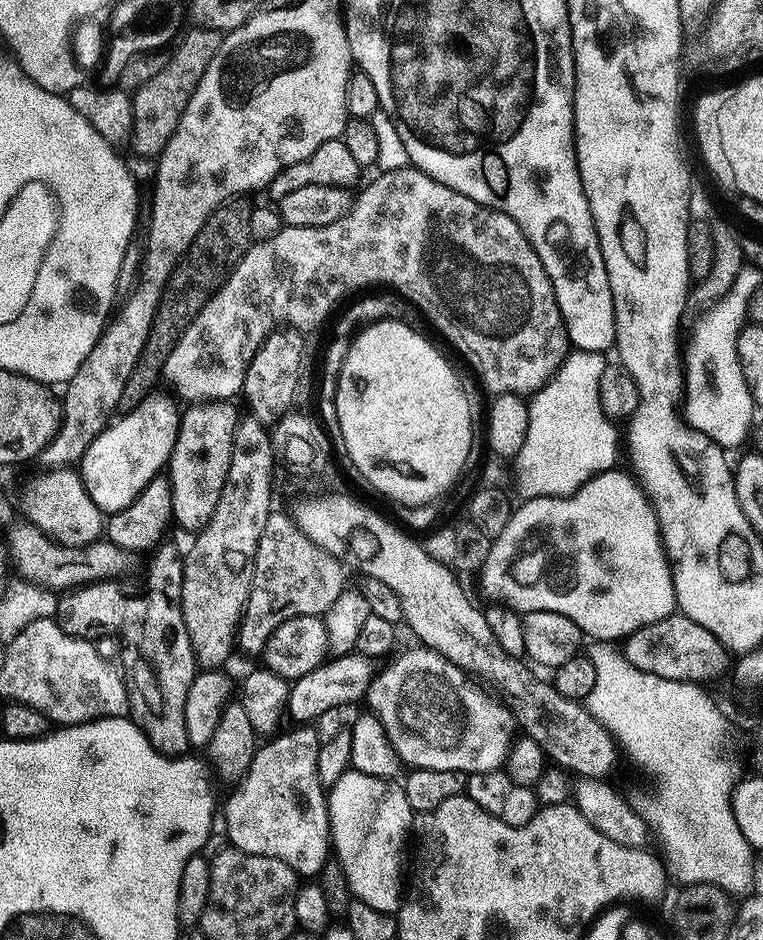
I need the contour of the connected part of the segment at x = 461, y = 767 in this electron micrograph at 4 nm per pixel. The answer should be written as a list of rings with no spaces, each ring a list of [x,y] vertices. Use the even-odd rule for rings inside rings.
[[[421,647],[419,651],[420,658],[410,663],[408,668],[404,664],[390,664],[379,671],[372,685],[368,687],[366,704],[369,704],[372,707],[369,709],[380,717],[380,724],[384,727],[388,741],[394,746],[399,745],[399,755],[406,760],[408,756],[412,768],[454,770],[465,774],[503,769],[504,761],[508,759],[508,750],[518,732],[512,711],[495,695],[485,691],[457,664],[450,662],[433,648]],[[432,696],[440,696],[440,704],[431,704]]]

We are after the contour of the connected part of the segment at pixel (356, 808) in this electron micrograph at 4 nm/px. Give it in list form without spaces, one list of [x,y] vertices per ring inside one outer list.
[[[347,770],[330,785],[327,798],[330,844],[334,849],[335,859],[339,861],[341,870],[344,871],[351,895],[379,912],[399,913],[402,893],[406,888],[404,843],[407,842],[408,836],[410,840],[410,829],[414,824],[414,813],[410,802],[406,802],[403,787],[382,776],[371,776],[355,770]]]

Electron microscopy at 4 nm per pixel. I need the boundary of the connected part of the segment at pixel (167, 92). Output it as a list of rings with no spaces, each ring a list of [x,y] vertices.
[[[196,26],[193,29],[193,32],[184,41],[181,39],[175,45],[176,53],[173,51],[169,55],[166,66],[162,66],[162,70],[158,70],[158,74],[154,74],[154,78],[150,78],[150,82],[135,89],[132,96],[130,145],[132,144],[133,150],[137,152],[137,157],[156,158],[163,152],[166,142],[174,134],[174,130],[182,118],[192,91],[198,86],[206,66],[210,66],[214,54],[220,48],[222,36],[215,28]]]

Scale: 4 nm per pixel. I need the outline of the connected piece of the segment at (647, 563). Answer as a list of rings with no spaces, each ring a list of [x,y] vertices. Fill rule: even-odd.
[[[609,470],[599,472],[589,477],[587,481],[576,492],[568,496],[544,496],[525,499],[519,507],[515,509],[506,522],[506,530],[498,534],[492,540],[492,549],[486,554],[484,563],[479,565],[480,588],[489,596],[489,601],[505,608],[512,608],[521,614],[525,612],[553,612],[562,614],[580,627],[581,633],[585,637],[591,638],[596,642],[620,642],[630,634],[634,634],[642,626],[650,626],[650,622],[658,622],[662,618],[673,615],[677,611],[676,595],[672,582],[672,568],[663,545],[659,540],[659,533],[656,527],[655,517],[652,514],[651,505],[645,498],[643,491],[622,472]]]

